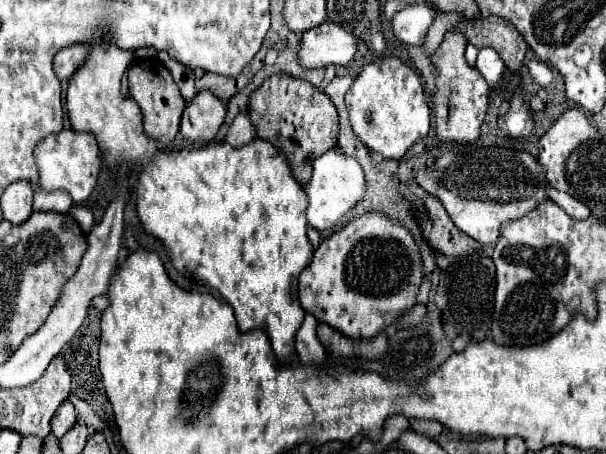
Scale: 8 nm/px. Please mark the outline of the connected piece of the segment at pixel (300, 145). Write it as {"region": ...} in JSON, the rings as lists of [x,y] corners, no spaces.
{"region":[[[286,73],[268,77],[252,95],[248,113],[256,129],[256,139],[270,141],[282,155],[286,155],[294,179],[302,185],[310,179],[310,159],[322,155],[336,145],[338,113],[334,103],[312,83],[296,79]]]}

